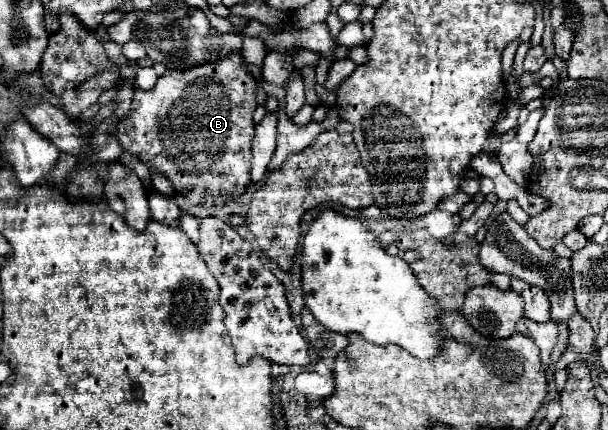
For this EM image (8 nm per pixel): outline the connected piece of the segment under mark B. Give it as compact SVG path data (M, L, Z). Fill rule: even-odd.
M232 53L226 61L218 61L218 65L202 65L202 69L182 73L166 71L150 91L136 89L128 117L116 127L118 143L122 151L138 157L144 165L164 175L178 193L188 197L190 205L222 205L226 197L240 197L250 185L250 149L254 137L252 115L258 107L256 87L256 79L246 71L246 61L240 53Z

